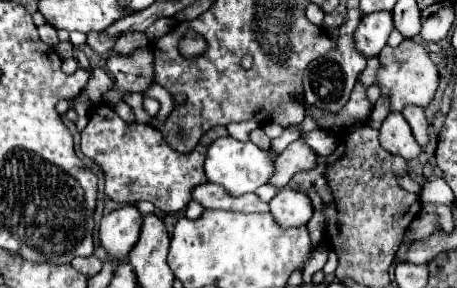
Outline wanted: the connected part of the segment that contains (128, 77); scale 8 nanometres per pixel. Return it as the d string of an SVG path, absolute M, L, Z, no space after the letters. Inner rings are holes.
M138 48L132 56L114 54L108 60L108 70L114 76L116 88L107 92L104 101L114 107L126 92L146 92L154 84L154 56L152 48Z

